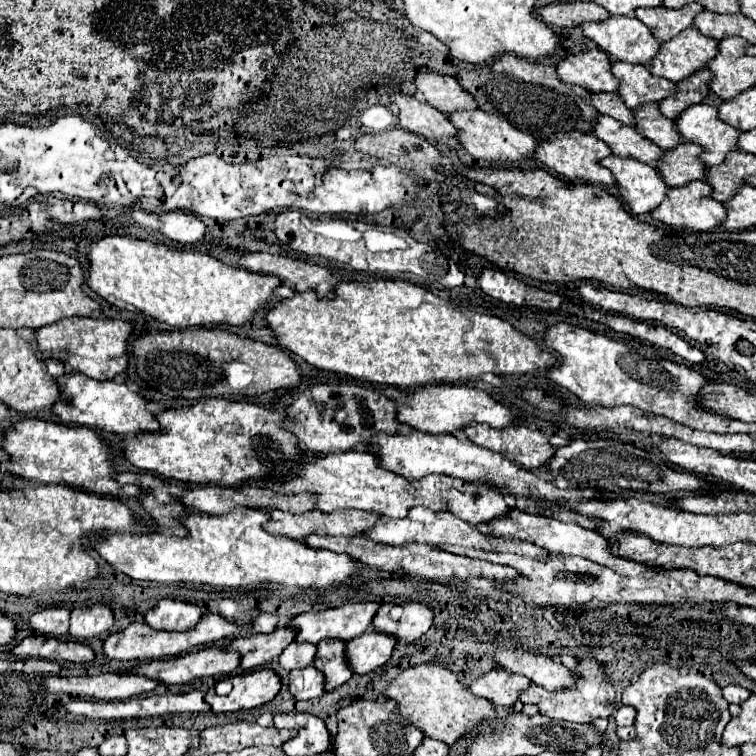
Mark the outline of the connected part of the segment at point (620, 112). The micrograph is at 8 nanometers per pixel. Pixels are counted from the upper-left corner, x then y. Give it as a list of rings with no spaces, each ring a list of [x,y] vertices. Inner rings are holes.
[[[592,93],[592,105],[602,115],[610,115],[624,125],[636,127],[636,123],[632,123],[632,111],[628,107],[624,107],[624,101],[620,101],[620,97],[616,93]]]

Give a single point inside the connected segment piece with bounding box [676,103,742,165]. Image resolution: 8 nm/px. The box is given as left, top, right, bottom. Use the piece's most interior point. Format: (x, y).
(700, 124)

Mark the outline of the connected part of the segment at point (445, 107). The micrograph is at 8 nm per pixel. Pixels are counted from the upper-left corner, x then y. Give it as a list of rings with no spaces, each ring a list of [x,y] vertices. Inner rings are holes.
[[[424,73],[416,75],[414,79],[418,91],[424,95],[424,99],[436,107],[442,113],[452,111],[474,111],[476,101],[472,101],[472,95],[460,87],[456,77],[440,75],[440,73]]]

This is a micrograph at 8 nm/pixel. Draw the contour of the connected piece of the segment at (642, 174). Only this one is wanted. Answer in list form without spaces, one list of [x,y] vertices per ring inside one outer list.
[[[610,155],[600,163],[614,173],[618,191],[634,215],[654,211],[664,201],[664,195],[670,189],[654,167],[644,165],[636,159]]]

